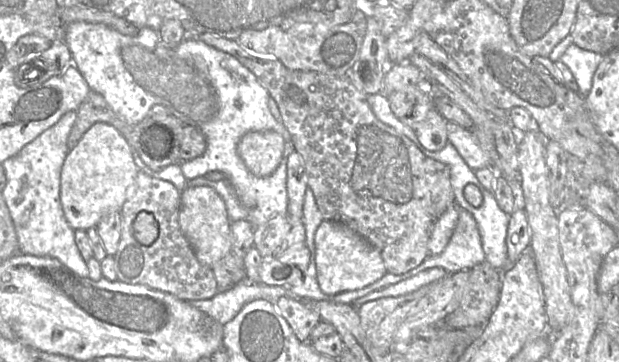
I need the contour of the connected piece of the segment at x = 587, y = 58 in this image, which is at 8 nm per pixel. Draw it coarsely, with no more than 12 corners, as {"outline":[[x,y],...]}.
{"outline":[[571,44],[559,61],[587,96],[603,55]]}

